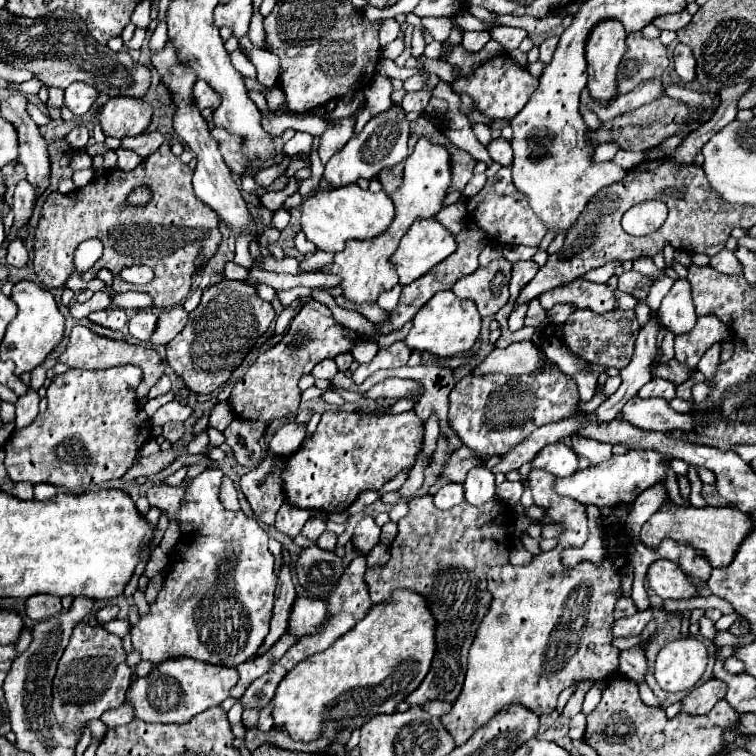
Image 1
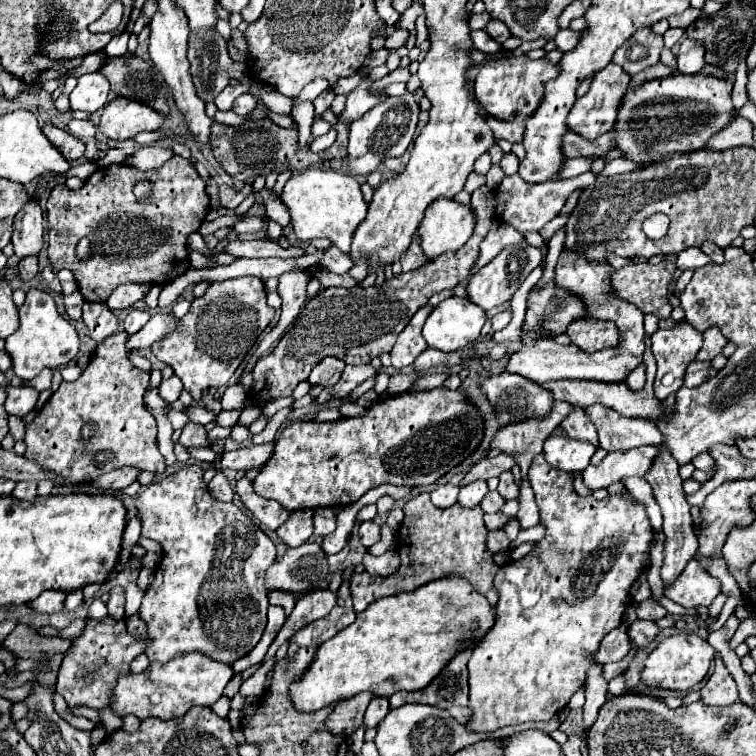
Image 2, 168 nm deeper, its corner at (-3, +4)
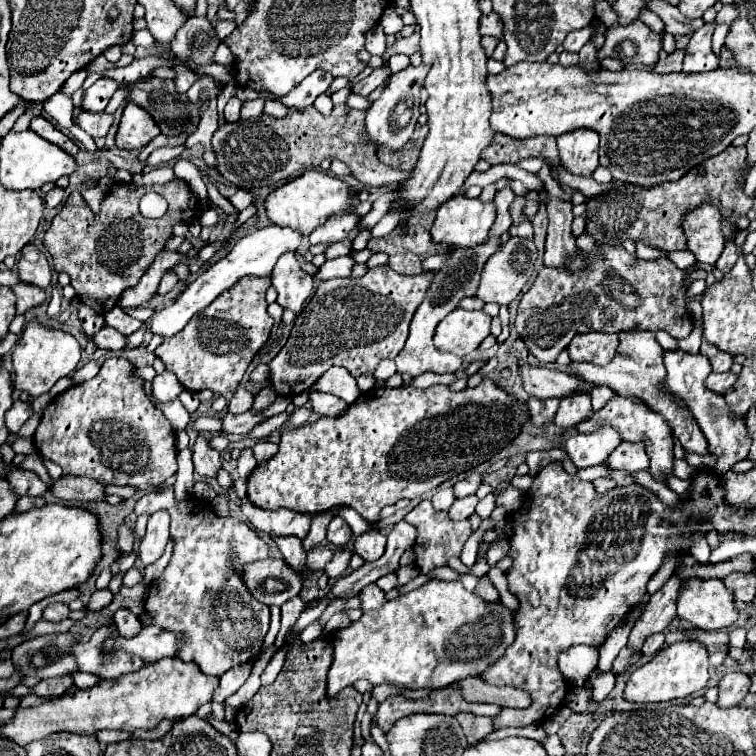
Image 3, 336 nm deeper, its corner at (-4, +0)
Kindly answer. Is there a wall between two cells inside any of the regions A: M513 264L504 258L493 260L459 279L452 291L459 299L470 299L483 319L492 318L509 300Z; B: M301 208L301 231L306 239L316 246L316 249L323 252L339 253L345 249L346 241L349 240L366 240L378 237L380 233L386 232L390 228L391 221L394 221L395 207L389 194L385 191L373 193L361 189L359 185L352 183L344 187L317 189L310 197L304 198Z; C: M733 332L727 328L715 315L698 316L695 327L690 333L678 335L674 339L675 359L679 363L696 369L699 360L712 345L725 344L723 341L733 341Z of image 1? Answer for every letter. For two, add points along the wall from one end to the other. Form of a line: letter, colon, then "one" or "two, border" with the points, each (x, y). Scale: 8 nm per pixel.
A: one
B: one
C: one

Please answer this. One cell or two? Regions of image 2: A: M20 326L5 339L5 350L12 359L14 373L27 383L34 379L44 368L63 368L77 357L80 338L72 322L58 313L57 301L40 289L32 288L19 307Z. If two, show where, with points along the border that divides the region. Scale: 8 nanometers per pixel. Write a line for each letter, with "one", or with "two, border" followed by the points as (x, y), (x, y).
A: one

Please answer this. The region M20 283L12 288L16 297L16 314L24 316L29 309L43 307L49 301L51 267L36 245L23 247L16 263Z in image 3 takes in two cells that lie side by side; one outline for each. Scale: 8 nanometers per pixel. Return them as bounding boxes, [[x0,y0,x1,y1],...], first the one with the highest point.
[[16,243,52,291],[12,282,49,316]]

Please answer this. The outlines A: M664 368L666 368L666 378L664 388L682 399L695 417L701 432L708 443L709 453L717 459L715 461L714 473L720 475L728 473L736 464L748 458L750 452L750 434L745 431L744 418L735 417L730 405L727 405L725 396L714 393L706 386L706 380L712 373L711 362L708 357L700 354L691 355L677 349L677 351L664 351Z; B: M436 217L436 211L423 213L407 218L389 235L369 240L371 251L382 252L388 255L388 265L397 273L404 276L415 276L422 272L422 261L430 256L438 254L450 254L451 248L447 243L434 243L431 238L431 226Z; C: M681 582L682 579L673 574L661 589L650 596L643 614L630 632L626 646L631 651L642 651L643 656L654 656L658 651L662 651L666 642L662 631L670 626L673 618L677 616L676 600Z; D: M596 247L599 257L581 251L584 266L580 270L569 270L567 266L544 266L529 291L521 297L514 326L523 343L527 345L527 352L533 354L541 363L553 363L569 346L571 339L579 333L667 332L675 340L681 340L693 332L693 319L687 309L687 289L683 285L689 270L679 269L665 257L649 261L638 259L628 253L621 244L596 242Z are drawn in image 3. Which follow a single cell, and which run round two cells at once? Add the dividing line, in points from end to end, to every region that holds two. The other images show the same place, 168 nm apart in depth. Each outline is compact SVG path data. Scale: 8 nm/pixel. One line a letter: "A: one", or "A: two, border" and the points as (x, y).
A: one
B: one
C: two, border (661, 632), (651, 634), (644, 641), (641, 647), (642, 650)
D: one

